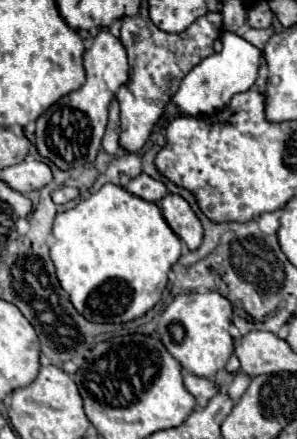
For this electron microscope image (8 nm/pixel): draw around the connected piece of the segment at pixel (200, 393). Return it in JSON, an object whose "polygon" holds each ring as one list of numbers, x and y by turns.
{"polygon":[[184,371,182,375,184,375,184,387,188,389,188,393,196,399,196,403,200,407,204,407,210,401,210,397,214,397,214,393,218,391,218,387,214,387,214,383,210,379,196,377,188,371]]}

